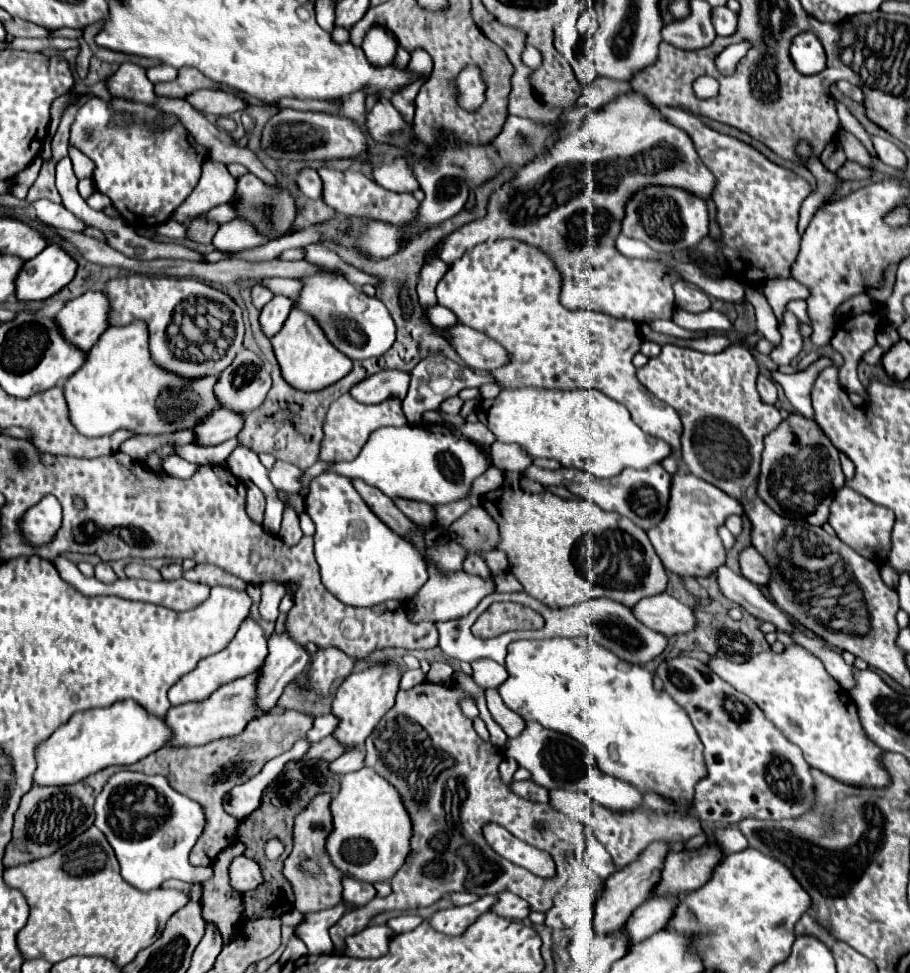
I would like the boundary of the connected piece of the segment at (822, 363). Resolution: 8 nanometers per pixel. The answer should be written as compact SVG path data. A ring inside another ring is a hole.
M818 358L816 362L812 362L808 368L794 372L794 374L782 374L782 372L773 371L772 377L776 382L780 382L780 386L784 388L786 398L792 402L792 406L806 418L814 420L814 410L812 410L812 386L818 378L818 374L826 368L832 366L830 358Z

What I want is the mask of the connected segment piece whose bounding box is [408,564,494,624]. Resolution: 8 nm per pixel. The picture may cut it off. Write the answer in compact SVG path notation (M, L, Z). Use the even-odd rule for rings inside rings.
M428 564L428 570L430 570L428 584L424 584L424 588L420 588L420 592L412 598L410 608L408 608L408 620L412 624L420 624L420 622L428 622L428 620L436 624L436 622L462 618L470 610L474 610L476 604L482 600L482 596L486 596L494 588L494 580L476 580L476 576L468 576L466 572L440 576L432 564Z

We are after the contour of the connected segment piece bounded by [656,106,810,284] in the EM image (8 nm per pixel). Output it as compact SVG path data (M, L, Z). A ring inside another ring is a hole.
M656 106L666 122L682 128L694 142L698 156L716 176L718 184L714 188L712 200L718 208L718 222L722 226L722 242L714 242L710 236L704 238L698 248L712 256L724 256L728 270L742 282L760 284L766 278L790 276L790 266L796 260L800 248L800 234L796 230L798 212L804 198L810 194L810 186L804 178L794 172L772 164L758 150L748 144L714 132L702 124L694 114L682 108ZM740 258L740 260L738 260ZM738 260L738 268L734 268Z

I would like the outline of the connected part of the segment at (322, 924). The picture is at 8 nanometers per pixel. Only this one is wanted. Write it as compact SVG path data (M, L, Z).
M338 904L328 910L310 912L306 914L304 922L296 926L298 938L306 944L310 954L328 954L332 952L332 942L328 936L328 930L340 920L340 916L348 910L348 904Z

